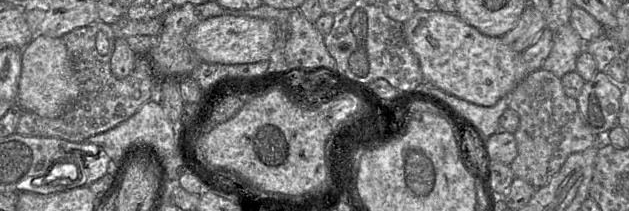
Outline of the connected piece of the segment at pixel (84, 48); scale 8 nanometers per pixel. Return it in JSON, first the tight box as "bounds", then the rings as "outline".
{"bounds":[16,20,155,142],"outline":[[[97,20],[87,26],[76,28],[62,37],[76,77],[79,83],[79,95],[64,112],[58,117],[41,117],[33,112],[24,111],[18,121],[16,133],[31,137],[58,137],[70,142],[82,142],[85,139],[108,131],[123,121],[131,117],[147,101],[155,97],[155,88],[150,69],[144,59],[137,56],[137,60],[132,72],[124,77],[117,78],[111,72],[110,60],[114,51],[115,36],[108,25]]]}

